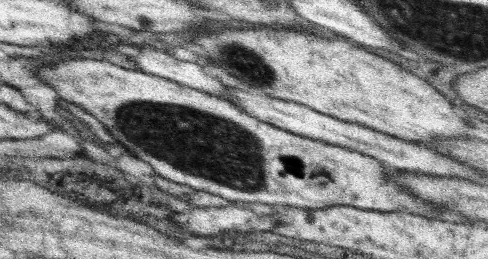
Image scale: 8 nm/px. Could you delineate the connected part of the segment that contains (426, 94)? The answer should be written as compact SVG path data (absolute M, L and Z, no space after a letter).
M222 30L208 32L196 38L196 44L204 48L218 65L226 66L226 70L250 86L264 90L268 96L282 100L294 100L316 109L327 116L368 126L379 132L384 132L408 141L432 142L444 138L467 138L470 123L465 121L455 111L454 105L436 92L430 84L420 80L418 76L402 70L400 66L374 56L362 48L354 48L342 40L326 40L312 34L296 32L296 30Z

